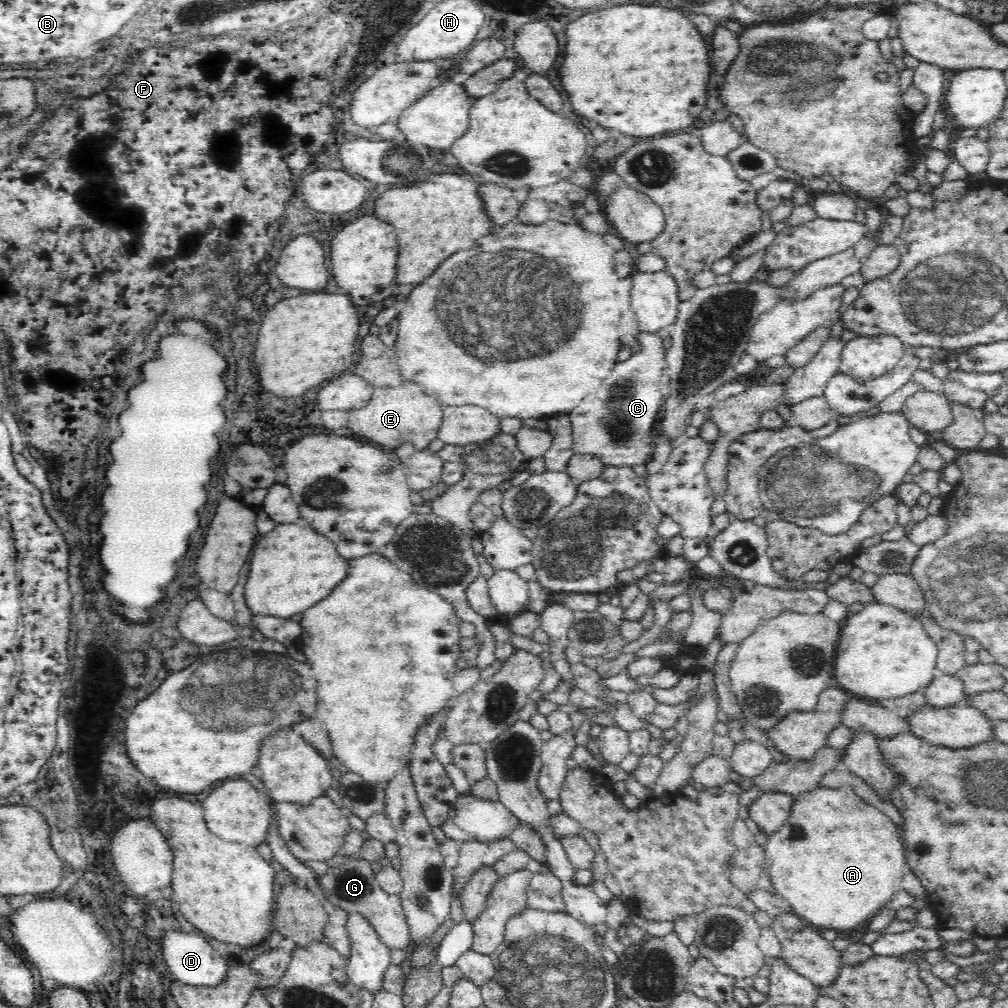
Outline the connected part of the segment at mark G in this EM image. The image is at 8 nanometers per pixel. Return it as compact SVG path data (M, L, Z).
M359 857L348 858L341 866L330 867L317 882L328 906L343 908L348 913L357 912L365 916L385 946L391 950L406 950L412 942L412 937L400 897L384 892L376 879L377 872L372 870L370 863Z

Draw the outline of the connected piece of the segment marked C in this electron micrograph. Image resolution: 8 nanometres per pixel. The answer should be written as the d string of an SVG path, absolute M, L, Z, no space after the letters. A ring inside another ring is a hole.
M639 332L636 340L640 341L641 350L632 354L628 360L617 362L610 376L602 380L576 408L568 413L573 430L572 449L574 449L574 453L596 456L606 467L638 468L639 465L646 466L650 462L656 447L654 441L657 440L654 435L652 436L652 428L659 421L659 414L664 402L664 397L657 389L660 377L666 373L667 350L664 350L662 346L663 339L664 337L659 333Z

